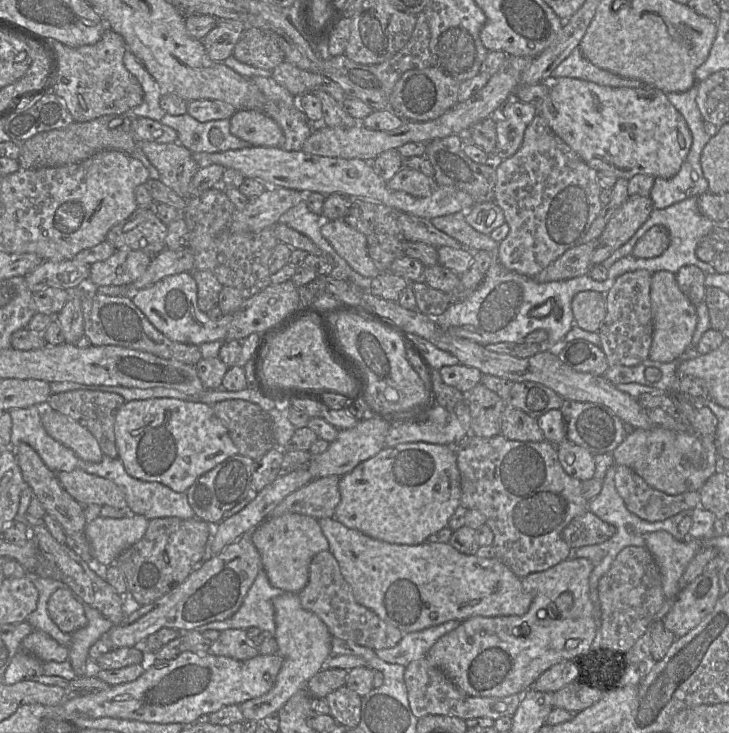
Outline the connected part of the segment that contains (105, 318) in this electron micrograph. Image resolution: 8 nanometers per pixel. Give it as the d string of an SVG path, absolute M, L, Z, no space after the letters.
M96 293L93 296L82 298L81 310L84 335L93 346L121 346L148 352L165 359L174 359L192 366L203 358L199 346L172 341L159 332L128 297Z

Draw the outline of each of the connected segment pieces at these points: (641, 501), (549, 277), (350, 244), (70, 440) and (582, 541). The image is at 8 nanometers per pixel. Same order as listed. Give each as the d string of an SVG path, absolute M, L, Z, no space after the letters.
M616 464L615 487L627 509L648 522L658 522L700 505L698 491L668 495L648 485L635 471Z
M596 240L570 248L533 279L539 283L546 283L586 275L591 267L591 255L598 246L601 245Z
M324 219L320 231L354 271L371 279L379 275L380 271L368 254L367 239L364 234L343 220Z
M45 405L41 407L41 421L53 439L70 448L82 460L98 463L103 459L96 438L70 417Z
M586 511L573 519L563 531L563 538L572 549L600 544L611 538L616 528Z

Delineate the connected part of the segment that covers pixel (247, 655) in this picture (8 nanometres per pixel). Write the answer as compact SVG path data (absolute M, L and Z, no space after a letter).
M227 629L213 641L209 654L236 660L248 660L259 655L259 650L250 644L244 629Z

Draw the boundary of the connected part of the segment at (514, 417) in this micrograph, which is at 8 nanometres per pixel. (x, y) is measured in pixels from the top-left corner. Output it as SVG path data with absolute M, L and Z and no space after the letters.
M510 405L506 406L501 415L501 434L509 440L521 442L545 440L537 419Z

